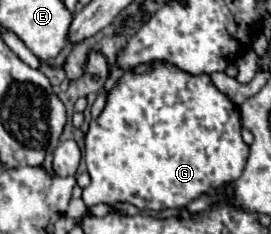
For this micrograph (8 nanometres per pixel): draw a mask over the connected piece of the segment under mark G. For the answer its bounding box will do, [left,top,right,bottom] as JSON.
[82,62,248,210]

